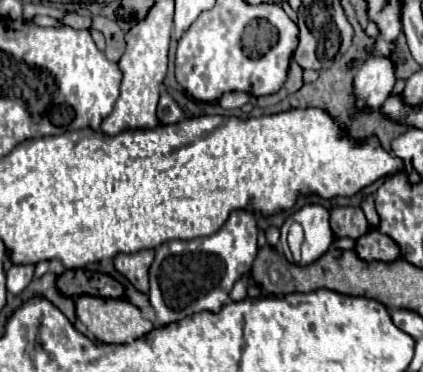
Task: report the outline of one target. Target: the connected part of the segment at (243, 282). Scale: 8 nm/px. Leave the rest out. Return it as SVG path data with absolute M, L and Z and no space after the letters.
M245 273L235 285L233 285L233 291L231 291L231 299L233 301L241 301L247 297L247 287L249 287L249 279L251 279L251 273Z

